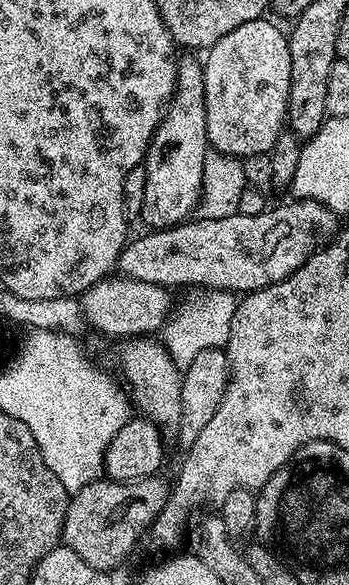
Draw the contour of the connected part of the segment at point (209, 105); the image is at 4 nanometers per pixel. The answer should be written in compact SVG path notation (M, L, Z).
M269 18L253 19L244 25L240 25L240 29L232 29L232 33L228 33L228 37L220 37L220 41L216 41L216 45L212 45L206 52L204 58L204 66L202 68L202 76L204 77L204 109L206 110L206 141L207 144L215 152L222 155L230 156L239 161L245 161L254 156L269 156L272 145L276 145L276 141L284 133L287 126L286 110L288 109L288 93L290 92L290 82L292 81L292 53L290 52L290 41L285 30L281 31L274 23L269 23Z

